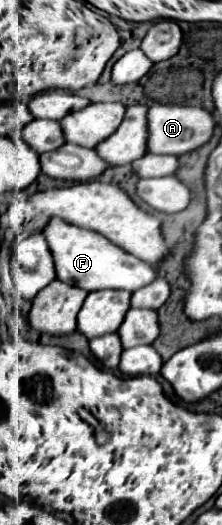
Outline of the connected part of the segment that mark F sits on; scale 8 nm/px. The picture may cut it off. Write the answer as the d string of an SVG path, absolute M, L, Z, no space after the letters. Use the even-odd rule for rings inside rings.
M50 219L50 223L44 229L44 237L54 257L56 279L68 285L76 285L86 291L122 289L132 293L156 279L156 273L150 263L126 253L124 249L120 249L96 231L74 227L62 219Z

